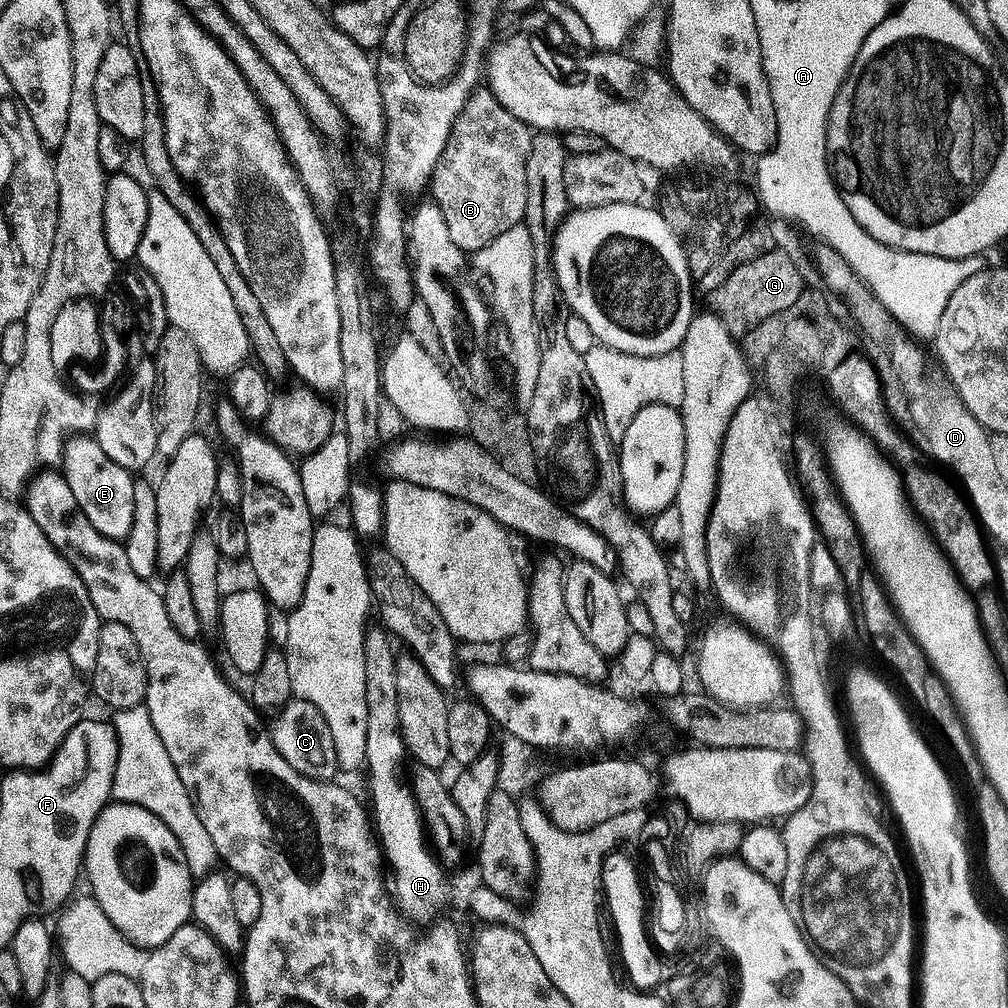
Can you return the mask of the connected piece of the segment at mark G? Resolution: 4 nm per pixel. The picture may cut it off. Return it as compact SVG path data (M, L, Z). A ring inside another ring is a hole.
M781 250L765 251L752 258L752 261L741 263L731 269L730 275L714 294L716 300L715 315L730 330L737 342L743 341L750 330L754 330L769 314L785 312L794 307L798 298L806 291L806 277L799 266L791 261L787 253Z

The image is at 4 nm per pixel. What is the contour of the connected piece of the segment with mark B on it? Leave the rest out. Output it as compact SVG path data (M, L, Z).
M487 86L477 88L456 119L454 130L446 142L446 150L442 150L442 158L432 176L430 193L431 199L440 207L442 218L446 218L454 246L458 246L464 253L480 252L490 246L494 238L502 238L506 230L514 230L514 226L525 223L524 215L528 205L526 162L530 162L533 135L533 129L514 118L514 114L510 114L510 110L498 102L496 95Z

